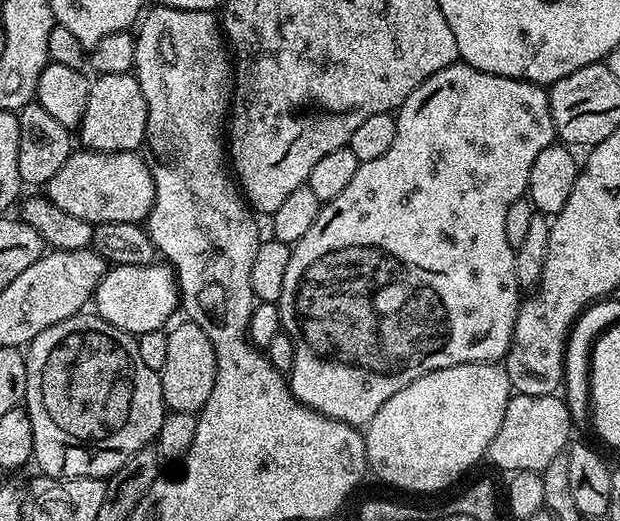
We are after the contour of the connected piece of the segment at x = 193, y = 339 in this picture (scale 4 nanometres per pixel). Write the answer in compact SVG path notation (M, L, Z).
M187 319L181 322L181 325L173 324L167 330L166 364L159 371L162 395L165 406L171 412L199 414L206 399L210 399L210 391L214 391L216 349L210 343L206 331L202 331L202 327Z

